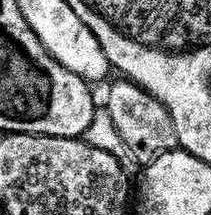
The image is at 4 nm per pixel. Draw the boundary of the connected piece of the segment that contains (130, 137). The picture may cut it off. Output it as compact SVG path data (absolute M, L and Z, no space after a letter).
M123 77L114 79L107 84L109 85L108 96L105 97L103 106L107 110L110 121L114 121L114 129L118 129L118 137L122 137L126 149L134 153L137 164L147 165L155 161L162 153L177 150L174 121L170 121L170 113L166 105L162 105L162 101L158 101L132 80Z

